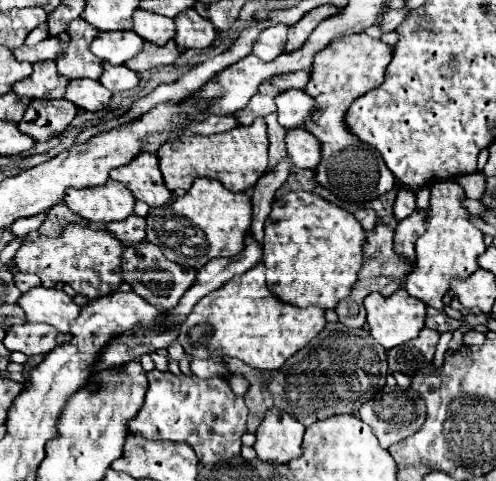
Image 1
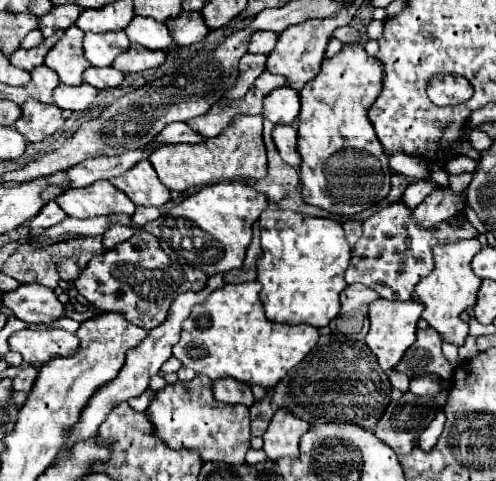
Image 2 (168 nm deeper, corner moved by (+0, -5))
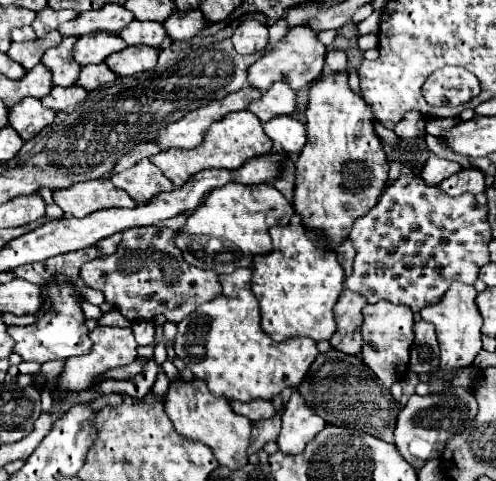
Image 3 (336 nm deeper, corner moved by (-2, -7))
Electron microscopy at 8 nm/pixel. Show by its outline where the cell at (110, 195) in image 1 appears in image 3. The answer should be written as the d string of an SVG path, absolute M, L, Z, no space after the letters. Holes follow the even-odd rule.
M107 177L75 183L69 189L55 191L53 199L65 211L65 215L71 215L71 217L83 217L111 207L137 205L123 189L117 189Z

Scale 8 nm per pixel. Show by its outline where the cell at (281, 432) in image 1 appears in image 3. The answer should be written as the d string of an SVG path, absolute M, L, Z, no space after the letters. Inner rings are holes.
M297 391L287 401L281 421L277 445L279 445L279 451L287 455L303 453L305 445L325 427L325 421L303 403Z

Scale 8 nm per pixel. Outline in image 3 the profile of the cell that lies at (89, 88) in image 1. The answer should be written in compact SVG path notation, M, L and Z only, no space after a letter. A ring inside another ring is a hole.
M79 85L73 87L53 87L53 91L43 99L43 105L53 111L65 111L67 107L79 105L87 99L87 91Z

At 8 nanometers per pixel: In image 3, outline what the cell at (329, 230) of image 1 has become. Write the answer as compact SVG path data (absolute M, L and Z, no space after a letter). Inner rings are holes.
M289 223L287 227L271 227L269 235L273 239L273 251L267 255L257 255L253 259L253 279L251 279L251 291L255 293L261 307L263 331L269 333L275 341L283 341L295 335L305 335L315 341L331 339L331 335L337 329L333 305L337 303L343 291L343 279L345 279L345 271L337 261L337 253L331 247L327 247L329 241L323 231L315 231L315 237L309 237L309 229L303 223L299 225Z

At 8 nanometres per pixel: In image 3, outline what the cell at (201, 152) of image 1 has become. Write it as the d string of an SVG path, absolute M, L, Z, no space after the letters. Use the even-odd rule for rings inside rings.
M237 111L237 113L229 113L221 121L213 123L199 147L189 149L189 151L187 149L167 149L167 151L153 155L149 161L153 165L157 165L163 171L163 175L175 187L183 187L199 171L205 171L205 169L239 169L255 157L269 155L271 149L273 149L273 141L269 137L265 137L263 125L257 119L257 115L253 115L251 111Z

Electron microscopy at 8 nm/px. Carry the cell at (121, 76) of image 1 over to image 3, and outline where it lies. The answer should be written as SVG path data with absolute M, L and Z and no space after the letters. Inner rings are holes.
M99 63L99 65L85 65L81 69L81 75L79 75L79 81L77 85L85 87L87 91L93 91L105 83L111 83L115 81L117 75L105 65L105 63Z

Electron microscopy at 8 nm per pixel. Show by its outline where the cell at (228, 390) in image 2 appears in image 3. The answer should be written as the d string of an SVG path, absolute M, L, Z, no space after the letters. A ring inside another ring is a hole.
M255 399L255 401L247 401L247 403L239 403L239 401L231 401L231 407L235 413L245 415L251 421L259 421L259 419L269 419L275 415L275 409L271 405L271 401L265 399Z

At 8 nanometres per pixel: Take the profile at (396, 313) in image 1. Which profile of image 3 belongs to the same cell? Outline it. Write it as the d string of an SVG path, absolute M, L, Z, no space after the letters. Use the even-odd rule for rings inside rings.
M379 301L375 305L367 305L363 309L363 351L361 359L363 363L377 375L377 379L389 389L395 381L403 379L407 373L409 363L409 347L413 343L413 311L403 305L393 305L389 301Z

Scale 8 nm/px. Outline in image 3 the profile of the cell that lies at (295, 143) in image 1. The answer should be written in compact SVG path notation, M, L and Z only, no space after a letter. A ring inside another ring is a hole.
M283 115L283 119L271 119L271 123L265 123L263 127L267 137L281 145L285 153L295 155L305 147L305 127L293 117Z

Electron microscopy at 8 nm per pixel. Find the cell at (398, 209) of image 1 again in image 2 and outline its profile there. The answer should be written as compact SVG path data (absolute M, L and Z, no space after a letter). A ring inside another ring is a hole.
M419 179L419 181L413 181L413 183L405 189L403 203L405 203L409 209L415 209L435 187L437 187L437 183L435 183L433 179Z

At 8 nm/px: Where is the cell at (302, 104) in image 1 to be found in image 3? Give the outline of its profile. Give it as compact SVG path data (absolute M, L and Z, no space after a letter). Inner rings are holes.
M273 83L259 101L251 103L249 109L261 119L261 123L267 123L279 115L293 115L295 91L287 87L287 83Z

